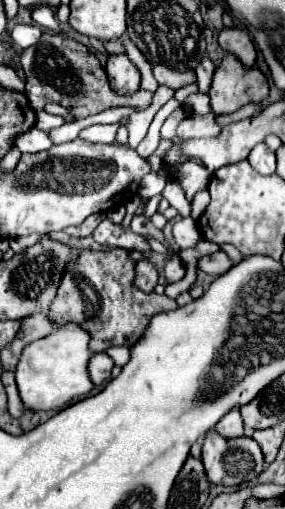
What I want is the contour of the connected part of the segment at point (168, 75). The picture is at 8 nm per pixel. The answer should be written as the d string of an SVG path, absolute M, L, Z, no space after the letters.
M155 63L152 66L152 72L155 79L158 79L159 85L170 85L170 88L178 90L186 83L195 82L196 76L193 71L185 73L180 69L168 67L164 63Z

